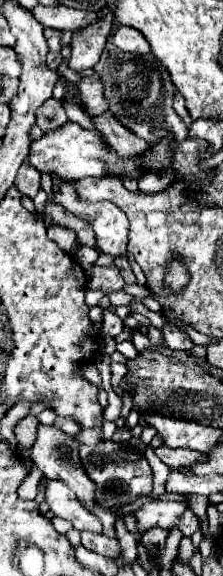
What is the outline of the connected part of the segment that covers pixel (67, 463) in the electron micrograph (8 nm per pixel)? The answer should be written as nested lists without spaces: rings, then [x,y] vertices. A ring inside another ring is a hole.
[[[41,425],[37,427],[37,439],[33,443],[33,465],[45,475],[45,477],[53,477],[53,479],[59,479],[59,481],[65,481],[65,485],[69,485],[69,489],[75,491],[77,499],[81,501],[81,505],[85,505],[85,509],[89,509],[103,525],[103,535],[107,537],[113,537],[117,539],[115,535],[115,523],[117,523],[117,515],[109,509],[109,507],[103,507],[97,499],[95,499],[95,493],[97,493],[97,485],[93,481],[89,481],[89,475],[85,473],[83,465],[81,465],[81,459],[79,459],[79,443],[75,445],[75,437],[63,433],[59,427],[55,425]]]

